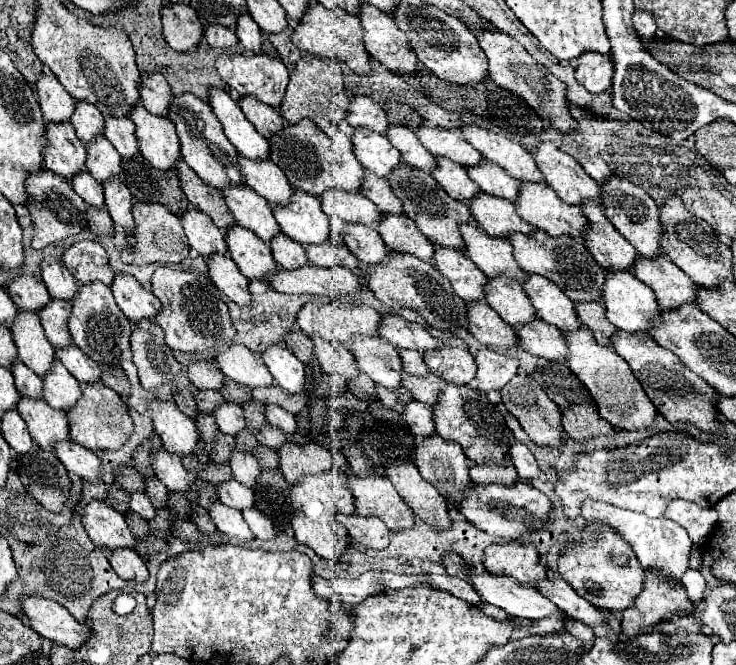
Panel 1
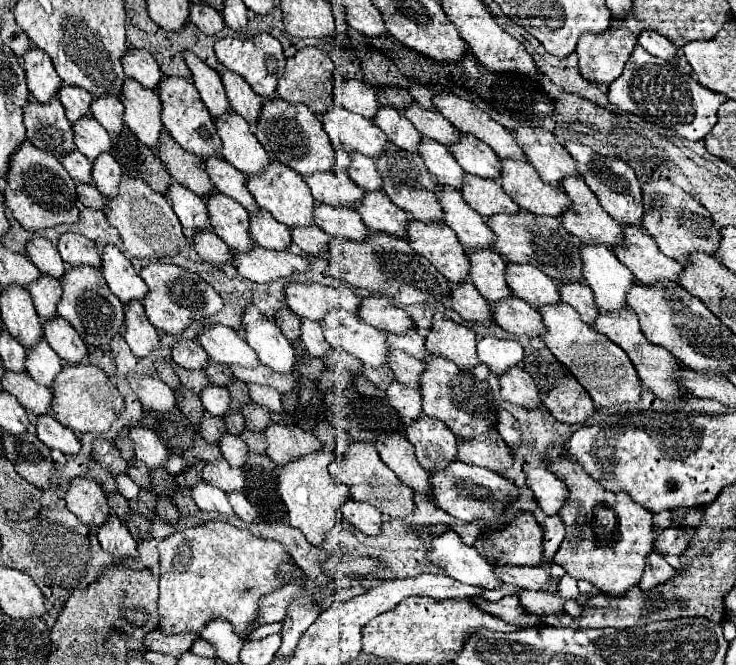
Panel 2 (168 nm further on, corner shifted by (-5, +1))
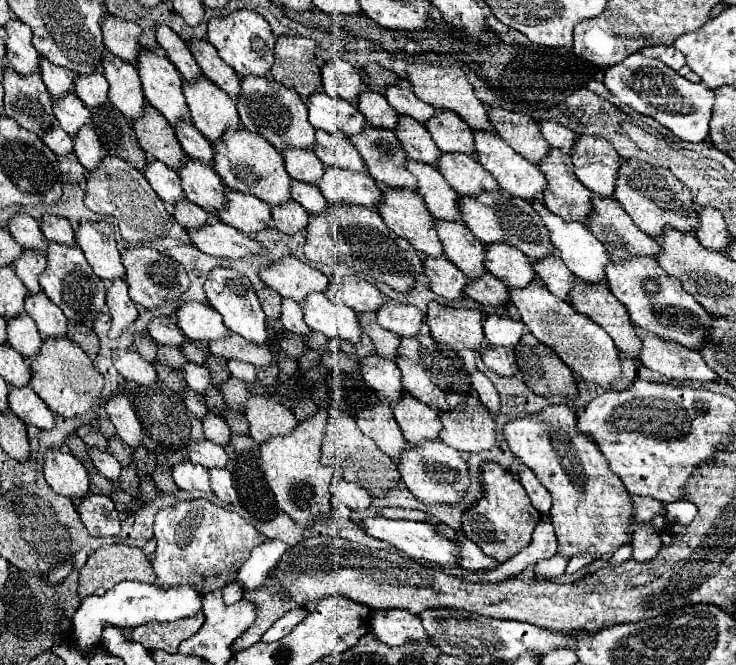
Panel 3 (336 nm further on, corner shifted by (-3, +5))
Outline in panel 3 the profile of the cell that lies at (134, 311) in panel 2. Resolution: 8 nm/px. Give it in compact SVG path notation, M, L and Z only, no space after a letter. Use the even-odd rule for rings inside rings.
M113 279L111 283L107 283L107 291L105 291L105 301L107 301L107 309L111 315L111 331L109 337L115 339L121 335L121 331L133 323L137 319L137 307L131 301L129 293L127 293L127 285L123 279Z

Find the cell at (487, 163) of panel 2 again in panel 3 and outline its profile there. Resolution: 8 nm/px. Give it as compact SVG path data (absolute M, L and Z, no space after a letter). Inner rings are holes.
M437 109L425 127L441 151L473 155L473 131L457 113Z

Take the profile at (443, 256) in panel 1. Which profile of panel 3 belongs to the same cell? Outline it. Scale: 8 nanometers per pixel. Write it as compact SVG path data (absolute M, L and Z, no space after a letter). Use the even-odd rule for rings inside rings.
M381 187L383 193L383 201L381 205L377 205L377 213L383 217L385 225L399 237L407 239L417 251L425 253L425 255L443 255L441 249L441 241L437 237L437 231L433 229L433 217L431 213L425 209L425 203L421 201L421 197L417 197L417 193L413 193L411 189L395 189L395 187Z

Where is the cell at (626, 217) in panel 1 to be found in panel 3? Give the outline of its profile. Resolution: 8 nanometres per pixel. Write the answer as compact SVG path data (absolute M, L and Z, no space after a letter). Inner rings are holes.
M579 135L571 149L573 171L577 179L593 193L611 197L613 181L617 179L619 153L605 139L593 135Z

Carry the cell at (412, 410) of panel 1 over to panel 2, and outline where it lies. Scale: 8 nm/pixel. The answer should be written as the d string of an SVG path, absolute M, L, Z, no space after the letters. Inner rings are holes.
M391 383L387 389L387 397L407 423L421 419L423 407L421 407L421 393L419 391L409 389L403 383Z

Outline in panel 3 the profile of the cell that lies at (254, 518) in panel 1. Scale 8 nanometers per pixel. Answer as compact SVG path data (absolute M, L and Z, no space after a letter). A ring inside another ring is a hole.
M209 469L209 481L211 481L211 491L225 503L231 503L237 499L235 487L231 473L227 469Z

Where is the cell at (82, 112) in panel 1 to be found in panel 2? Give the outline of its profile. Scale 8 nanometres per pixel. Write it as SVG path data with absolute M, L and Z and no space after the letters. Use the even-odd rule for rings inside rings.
M63 85L61 93L59 93L59 99L61 99L61 103L65 107L65 113L67 113L67 119L71 123L77 123L79 119L83 119L85 115L91 113L93 97L85 89L75 89L71 85Z

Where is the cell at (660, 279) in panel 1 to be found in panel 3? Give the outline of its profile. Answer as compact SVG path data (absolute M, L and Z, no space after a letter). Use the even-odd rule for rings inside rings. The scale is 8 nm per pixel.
M591 193L591 213L587 219L587 227L591 229L591 233L605 245L607 253L611 255L611 259L619 259L619 257L629 257L629 255L649 255L655 257L659 253L659 243L645 235L641 229L637 229L637 225L633 225L631 217L625 213L625 209L621 209L621 203L611 199L611 197L603 197L603 195L595 195Z

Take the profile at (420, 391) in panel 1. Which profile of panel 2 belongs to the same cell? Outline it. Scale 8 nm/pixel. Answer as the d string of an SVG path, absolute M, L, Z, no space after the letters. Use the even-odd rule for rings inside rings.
M391 349L391 361L389 361L395 377L399 383L411 387L411 389L419 389L421 383L421 375L427 369L425 361L419 361L399 349Z

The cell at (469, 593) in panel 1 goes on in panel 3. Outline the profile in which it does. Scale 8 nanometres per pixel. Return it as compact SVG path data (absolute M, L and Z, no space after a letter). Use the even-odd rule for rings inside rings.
M553 555L551 559L543 559L543 561L539 561L537 563L537 575L539 577L545 577L545 579L555 579L555 577L559 577L563 571L565 571L565 567L567 567L567 563L569 563L569 557L565 557L565 555Z

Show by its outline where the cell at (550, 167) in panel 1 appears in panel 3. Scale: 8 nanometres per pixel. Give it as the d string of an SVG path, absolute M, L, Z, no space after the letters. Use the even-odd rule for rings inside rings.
M491 105L489 121L501 139L505 139L519 155L531 163L537 165L549 151L549 143L541 137L541 131L537 129L537 121L533 117Z

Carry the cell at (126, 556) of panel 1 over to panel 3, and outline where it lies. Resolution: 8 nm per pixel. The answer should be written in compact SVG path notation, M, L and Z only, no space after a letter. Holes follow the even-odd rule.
M89 493L79 499L77 513L93 537L113 537L121 531L121 519L107 495Z

